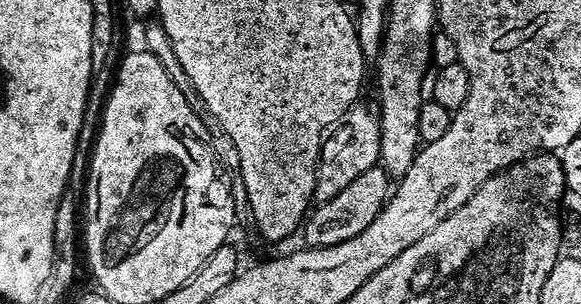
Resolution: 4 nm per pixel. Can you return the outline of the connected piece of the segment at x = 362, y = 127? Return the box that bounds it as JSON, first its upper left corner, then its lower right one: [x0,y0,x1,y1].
[313,104,380,202]

